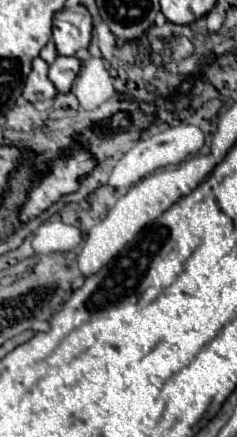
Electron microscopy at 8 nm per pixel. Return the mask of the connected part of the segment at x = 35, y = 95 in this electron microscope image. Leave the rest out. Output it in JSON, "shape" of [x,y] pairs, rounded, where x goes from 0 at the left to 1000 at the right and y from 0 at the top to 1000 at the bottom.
{"shape":[[[148,133],[139,137],[139,160],[114,174],[105,201],[97,201],[97,224],[122,233],[165,233],[190,224],[224,224],[241,215],[224,188],[198,174],[207,146],[181,133]]]}

